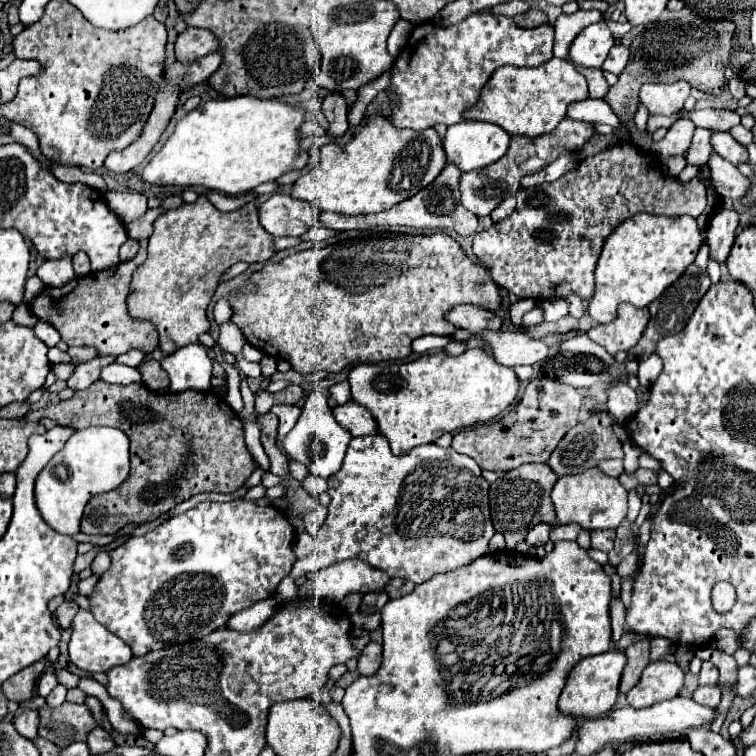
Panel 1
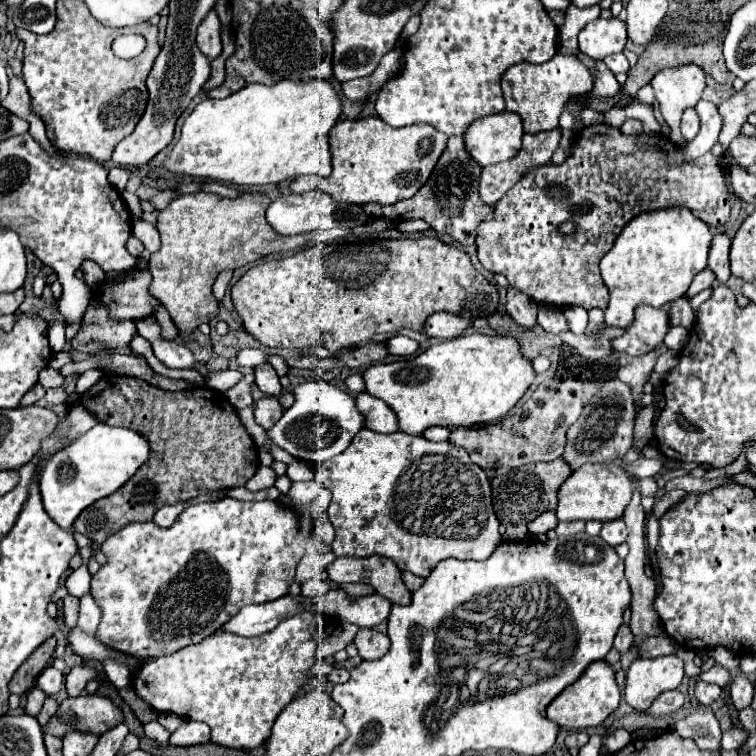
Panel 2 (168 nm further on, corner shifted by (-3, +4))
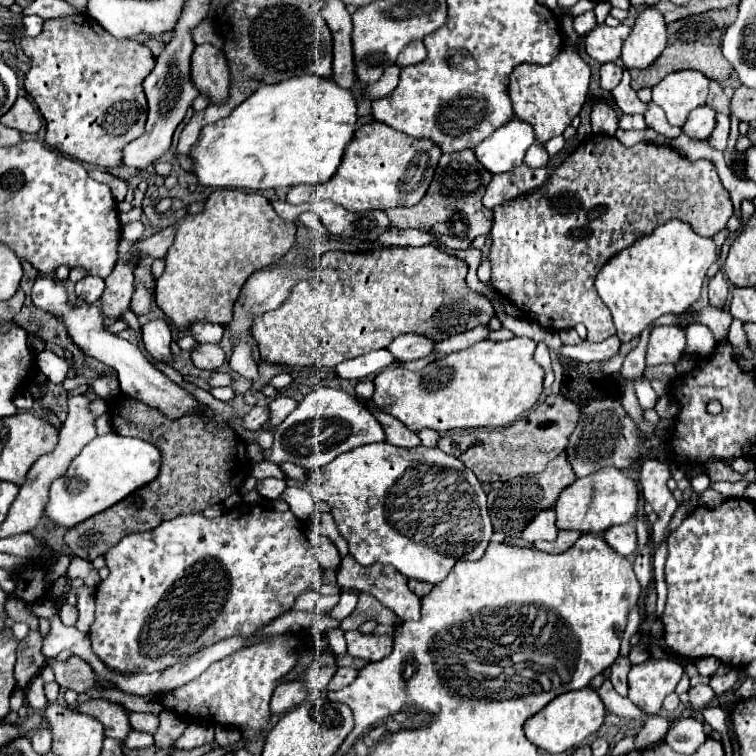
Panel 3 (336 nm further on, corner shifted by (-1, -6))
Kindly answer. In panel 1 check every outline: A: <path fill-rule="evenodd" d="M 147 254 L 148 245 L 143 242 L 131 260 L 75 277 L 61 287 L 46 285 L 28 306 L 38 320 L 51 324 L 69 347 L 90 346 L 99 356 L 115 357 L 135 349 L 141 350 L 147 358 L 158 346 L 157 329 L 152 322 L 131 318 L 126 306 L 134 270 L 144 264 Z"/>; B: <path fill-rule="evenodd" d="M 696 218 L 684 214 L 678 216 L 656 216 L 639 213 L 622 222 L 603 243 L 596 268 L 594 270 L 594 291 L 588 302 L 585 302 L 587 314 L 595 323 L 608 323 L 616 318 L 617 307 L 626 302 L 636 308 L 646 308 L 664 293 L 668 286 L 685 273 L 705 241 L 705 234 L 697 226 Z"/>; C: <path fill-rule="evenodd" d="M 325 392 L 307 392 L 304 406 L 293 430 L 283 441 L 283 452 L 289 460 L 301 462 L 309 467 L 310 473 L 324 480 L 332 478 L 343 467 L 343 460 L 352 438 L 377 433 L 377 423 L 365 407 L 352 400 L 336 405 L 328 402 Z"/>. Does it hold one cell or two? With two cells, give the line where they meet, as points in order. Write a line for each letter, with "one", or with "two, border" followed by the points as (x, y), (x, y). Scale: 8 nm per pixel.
A: one
B: one
C: two, border (333, 405), (331, 407), (332, 416), (352, 437)

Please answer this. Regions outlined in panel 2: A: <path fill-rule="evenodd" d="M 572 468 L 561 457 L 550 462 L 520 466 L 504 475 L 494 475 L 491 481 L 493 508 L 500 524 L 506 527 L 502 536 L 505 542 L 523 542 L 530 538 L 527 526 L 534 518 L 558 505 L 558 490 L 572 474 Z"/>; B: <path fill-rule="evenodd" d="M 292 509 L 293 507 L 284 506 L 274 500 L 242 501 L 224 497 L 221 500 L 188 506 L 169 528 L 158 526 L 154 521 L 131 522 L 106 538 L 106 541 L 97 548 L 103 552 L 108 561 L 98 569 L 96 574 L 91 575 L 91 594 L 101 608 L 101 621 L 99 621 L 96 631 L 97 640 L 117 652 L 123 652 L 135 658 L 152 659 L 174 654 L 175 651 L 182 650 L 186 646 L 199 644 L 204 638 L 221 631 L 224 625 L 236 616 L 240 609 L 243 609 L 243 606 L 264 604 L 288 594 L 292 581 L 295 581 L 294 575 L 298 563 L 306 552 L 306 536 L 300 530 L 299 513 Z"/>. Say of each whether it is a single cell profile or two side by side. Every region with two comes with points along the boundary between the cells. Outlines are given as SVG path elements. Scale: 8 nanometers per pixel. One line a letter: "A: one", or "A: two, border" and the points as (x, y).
A: one
B: one

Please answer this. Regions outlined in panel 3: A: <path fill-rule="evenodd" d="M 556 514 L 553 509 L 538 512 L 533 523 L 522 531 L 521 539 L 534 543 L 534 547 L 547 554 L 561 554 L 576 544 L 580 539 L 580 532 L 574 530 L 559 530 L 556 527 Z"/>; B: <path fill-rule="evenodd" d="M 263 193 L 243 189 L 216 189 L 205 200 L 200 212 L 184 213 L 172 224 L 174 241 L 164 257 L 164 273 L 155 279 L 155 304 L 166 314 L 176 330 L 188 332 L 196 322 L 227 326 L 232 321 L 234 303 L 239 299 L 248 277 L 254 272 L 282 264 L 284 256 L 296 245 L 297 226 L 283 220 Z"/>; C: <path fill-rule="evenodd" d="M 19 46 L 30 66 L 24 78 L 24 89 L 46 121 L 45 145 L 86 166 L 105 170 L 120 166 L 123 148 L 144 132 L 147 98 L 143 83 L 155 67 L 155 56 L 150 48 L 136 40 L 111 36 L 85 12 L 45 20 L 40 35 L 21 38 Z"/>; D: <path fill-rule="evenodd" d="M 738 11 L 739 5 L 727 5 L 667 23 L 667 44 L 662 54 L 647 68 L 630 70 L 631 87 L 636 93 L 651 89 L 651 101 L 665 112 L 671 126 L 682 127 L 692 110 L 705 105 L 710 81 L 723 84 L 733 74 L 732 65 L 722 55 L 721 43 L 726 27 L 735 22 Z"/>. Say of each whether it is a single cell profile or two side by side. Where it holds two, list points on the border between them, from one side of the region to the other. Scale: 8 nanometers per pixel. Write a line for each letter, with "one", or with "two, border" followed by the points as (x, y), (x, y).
A: two, border (559, 530), (553, 539), (537, 540), (534, 543)
B: one
C: one
D: two, border (710, 80), (699, 70), (678, 69), (668, 73), (650, 88)

